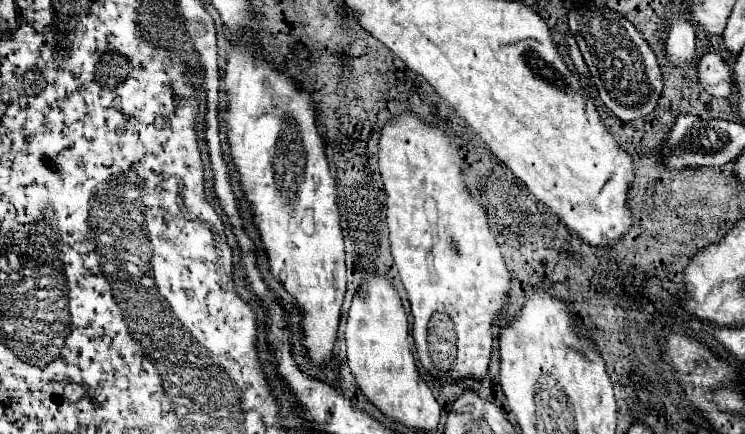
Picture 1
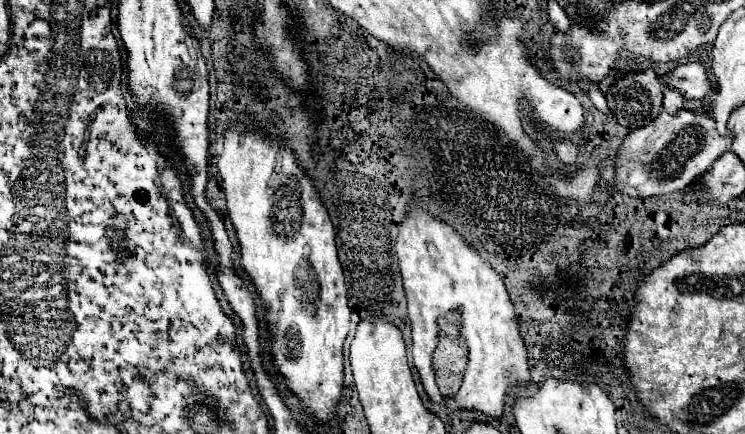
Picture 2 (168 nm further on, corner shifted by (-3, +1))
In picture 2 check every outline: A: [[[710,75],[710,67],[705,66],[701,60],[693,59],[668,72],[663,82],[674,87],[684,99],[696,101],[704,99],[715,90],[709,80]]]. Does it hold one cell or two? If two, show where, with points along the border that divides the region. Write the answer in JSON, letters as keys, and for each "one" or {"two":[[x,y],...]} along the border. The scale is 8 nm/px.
{"A":"one"}

